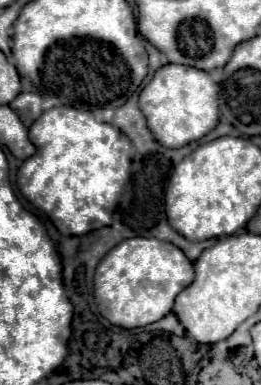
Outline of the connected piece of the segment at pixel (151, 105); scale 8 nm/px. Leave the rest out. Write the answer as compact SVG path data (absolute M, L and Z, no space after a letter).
M163 65L155 71L153 79L143 87L139 95L139 109L147 119L147 127L163 147L183 147L191 141L205 137L215 129L219 121L219 87L209 73L195 67Z

